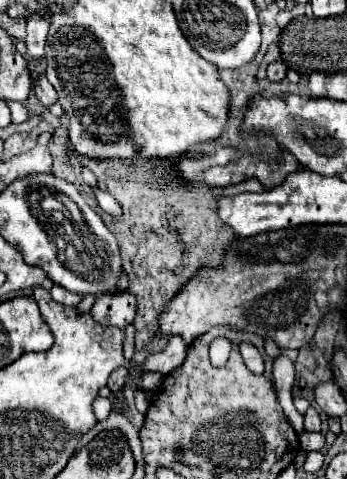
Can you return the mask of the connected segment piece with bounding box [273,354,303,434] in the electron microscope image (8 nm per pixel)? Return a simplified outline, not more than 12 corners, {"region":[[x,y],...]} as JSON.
{"region":[[281,354],[273,378],[283,412],[295,432],[303,432],[303,416],[295,410],[291,388],[295,368]]}

